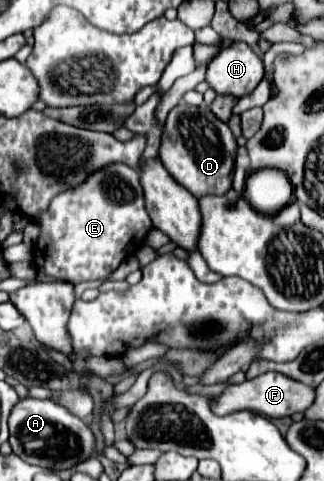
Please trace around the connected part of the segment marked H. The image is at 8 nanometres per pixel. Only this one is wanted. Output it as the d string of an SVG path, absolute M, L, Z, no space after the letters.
M234 41L222 49L208 65L206 81L216 93L230 93L242 97L262 81L262 59L244 41Z

